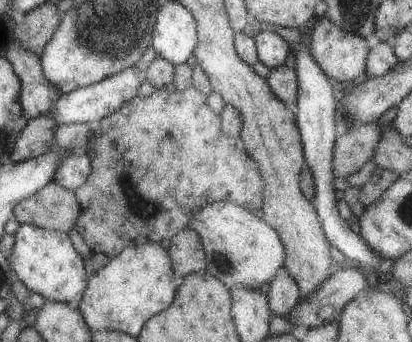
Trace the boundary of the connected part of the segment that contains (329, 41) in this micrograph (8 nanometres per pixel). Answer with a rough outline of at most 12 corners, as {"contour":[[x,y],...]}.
{"contour":[[327,17],[312,23],[311,54],[345,86],[366,70],[374,41]]}

